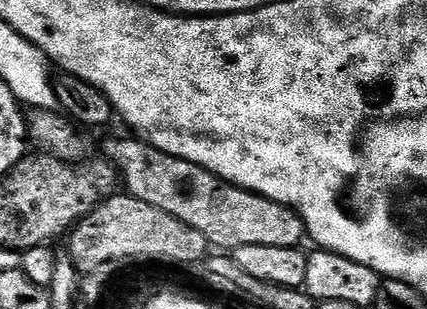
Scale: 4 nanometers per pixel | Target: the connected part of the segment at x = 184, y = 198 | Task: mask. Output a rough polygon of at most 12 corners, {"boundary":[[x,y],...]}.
{"boundary":[[143,139],[105,155],[131,196],[209,246],[294,249],[296,210]]}

